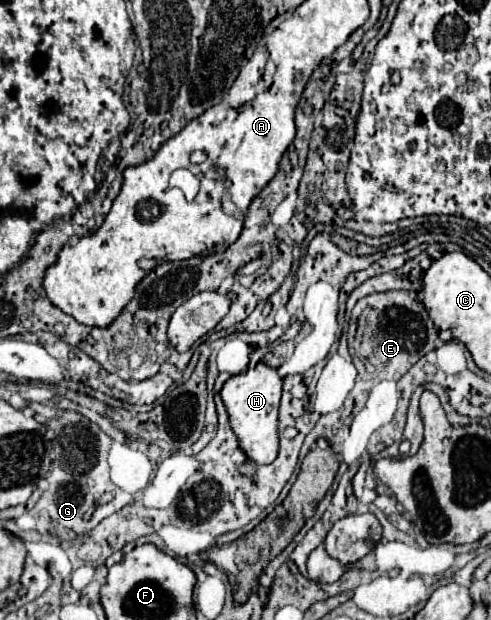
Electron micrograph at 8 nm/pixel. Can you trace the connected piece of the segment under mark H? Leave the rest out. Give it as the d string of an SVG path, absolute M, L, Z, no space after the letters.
M264 362L248 368L242 374L230 376L220 390L222 402L226 406L230 428L234 430L240 448L256 464L270 464L278 456L278 406L282 394L282 378L278 372Z

